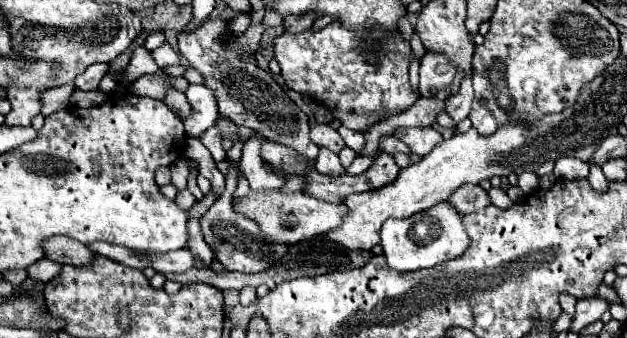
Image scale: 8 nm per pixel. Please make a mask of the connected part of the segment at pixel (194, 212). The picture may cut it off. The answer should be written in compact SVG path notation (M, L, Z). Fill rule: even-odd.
M211 190L207 195L203 197L203 199L199 202L195 202L195 204L188 211L189 219L191 218L200 218L205 214L205 212L214 204L217 200L217 196Z

